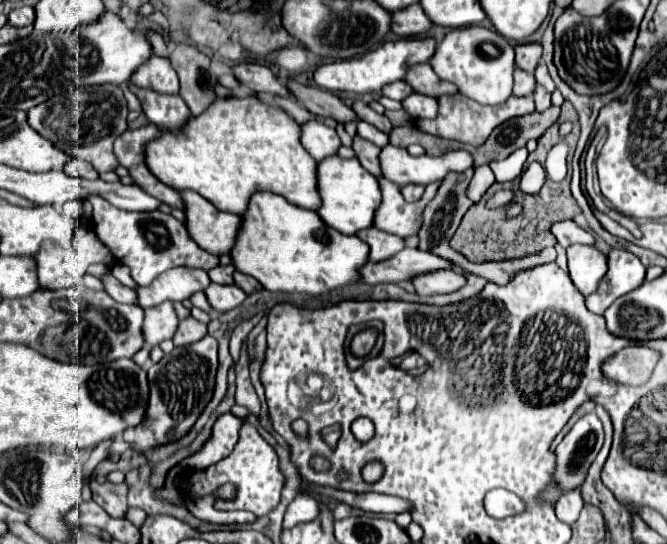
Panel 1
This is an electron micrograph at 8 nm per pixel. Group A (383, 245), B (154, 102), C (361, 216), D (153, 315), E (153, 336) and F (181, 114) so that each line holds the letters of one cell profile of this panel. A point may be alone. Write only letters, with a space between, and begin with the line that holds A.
A
B F
C
D E

